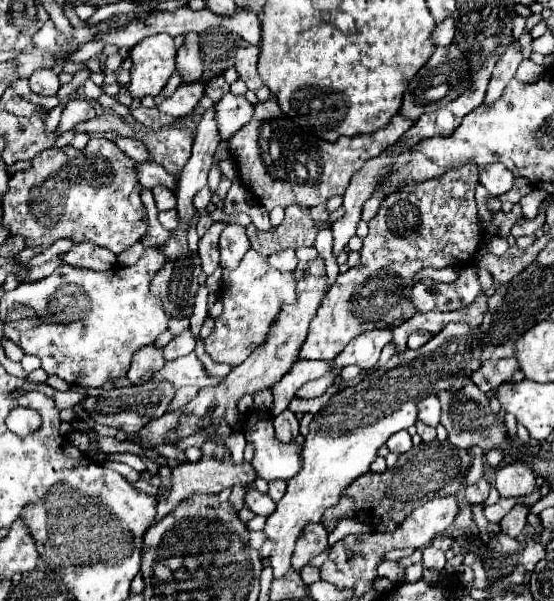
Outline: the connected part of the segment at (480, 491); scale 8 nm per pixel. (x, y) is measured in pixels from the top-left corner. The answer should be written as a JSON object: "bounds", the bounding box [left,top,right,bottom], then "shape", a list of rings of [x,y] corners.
{"bounds":[464,479,490,505],"shape":[[[480,479],[476,485],[468,485],[466,487],[464,497],[466,497],[466,501],[470,505],[476,505],[476,503],[484,503],[488,499],[488,491],[490,491],[488,481],[486,479]]]}

